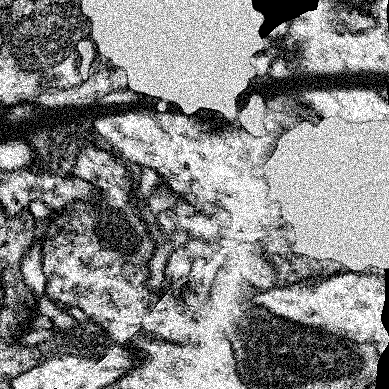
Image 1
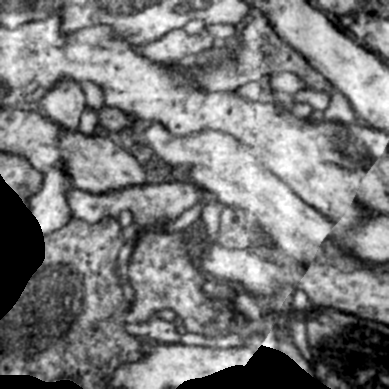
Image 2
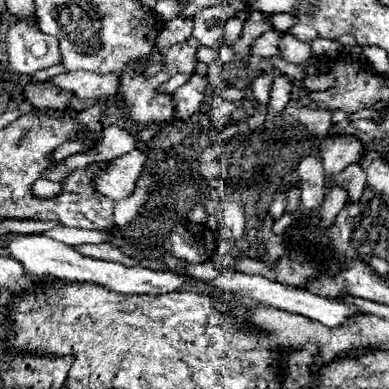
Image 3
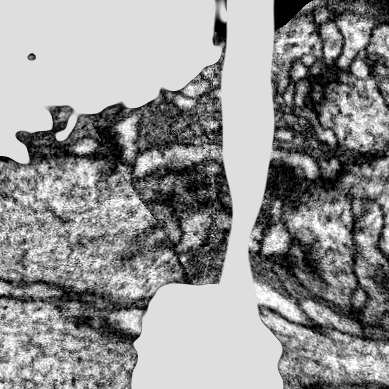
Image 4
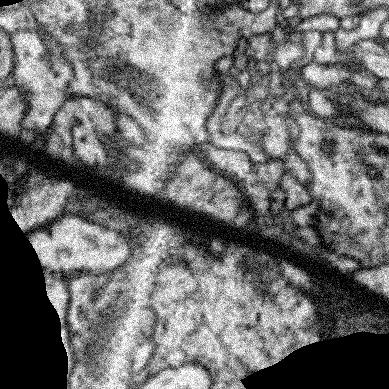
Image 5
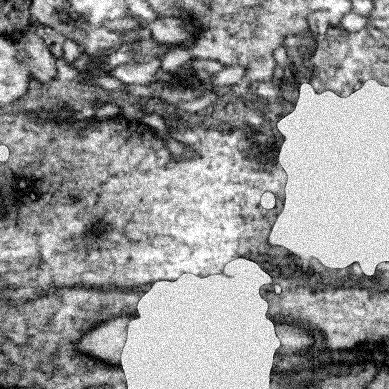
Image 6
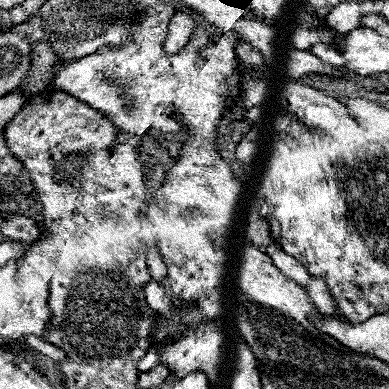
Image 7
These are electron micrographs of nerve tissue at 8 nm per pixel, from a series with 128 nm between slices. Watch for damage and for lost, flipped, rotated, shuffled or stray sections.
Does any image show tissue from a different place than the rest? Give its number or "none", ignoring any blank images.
none

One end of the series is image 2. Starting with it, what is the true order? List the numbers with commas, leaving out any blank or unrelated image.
2, 1, 7, 5, 3, 4, 6

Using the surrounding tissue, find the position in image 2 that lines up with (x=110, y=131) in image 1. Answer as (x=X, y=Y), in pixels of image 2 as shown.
(x=195, y=132)

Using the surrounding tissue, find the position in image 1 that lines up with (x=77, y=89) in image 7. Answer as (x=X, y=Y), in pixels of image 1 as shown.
(x=43, y=101)

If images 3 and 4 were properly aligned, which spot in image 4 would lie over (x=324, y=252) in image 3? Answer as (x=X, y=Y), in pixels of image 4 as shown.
(x=330, y=278)

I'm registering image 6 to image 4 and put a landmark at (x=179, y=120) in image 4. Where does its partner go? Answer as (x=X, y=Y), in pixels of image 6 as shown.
(x=201, y=116)

